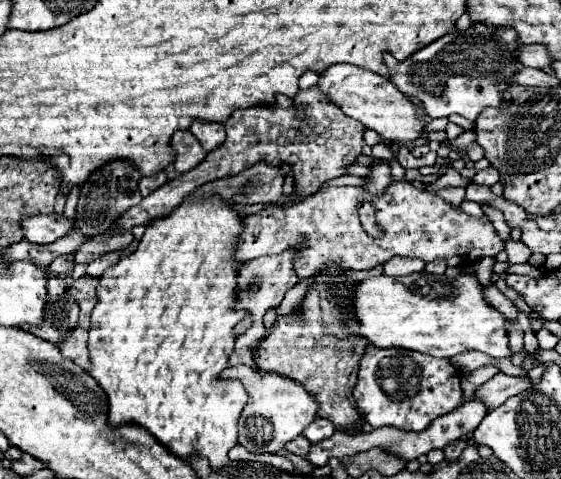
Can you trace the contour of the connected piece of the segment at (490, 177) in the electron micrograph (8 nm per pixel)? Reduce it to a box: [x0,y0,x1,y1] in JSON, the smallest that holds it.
[473,167,499,187]

